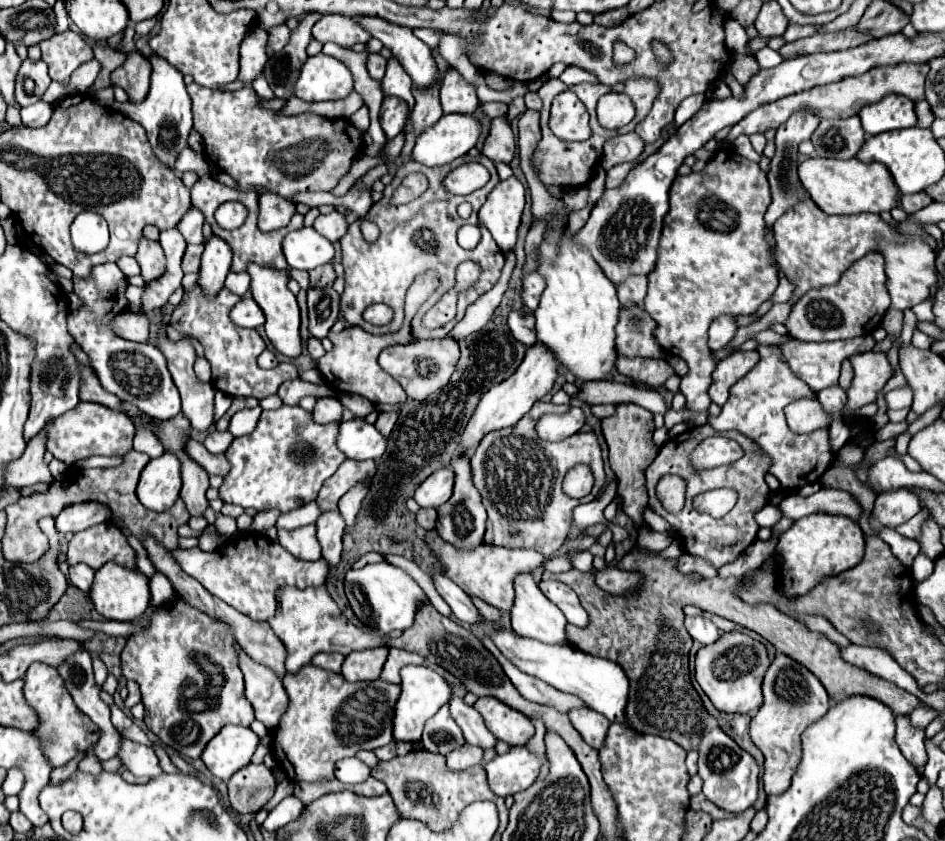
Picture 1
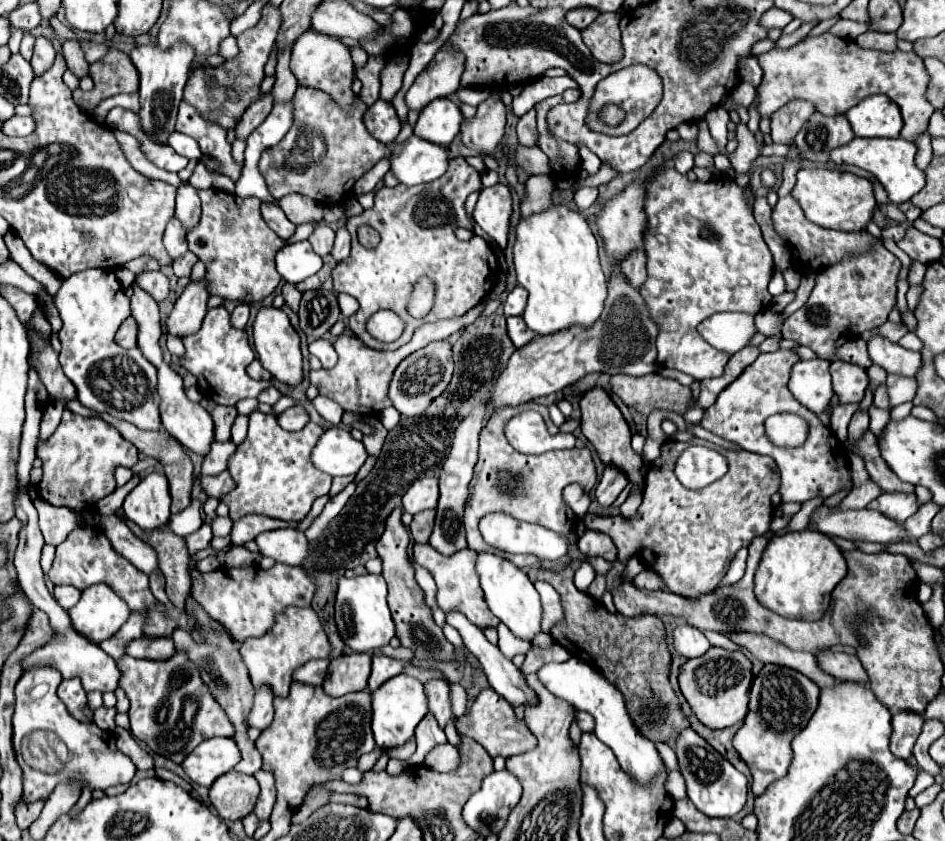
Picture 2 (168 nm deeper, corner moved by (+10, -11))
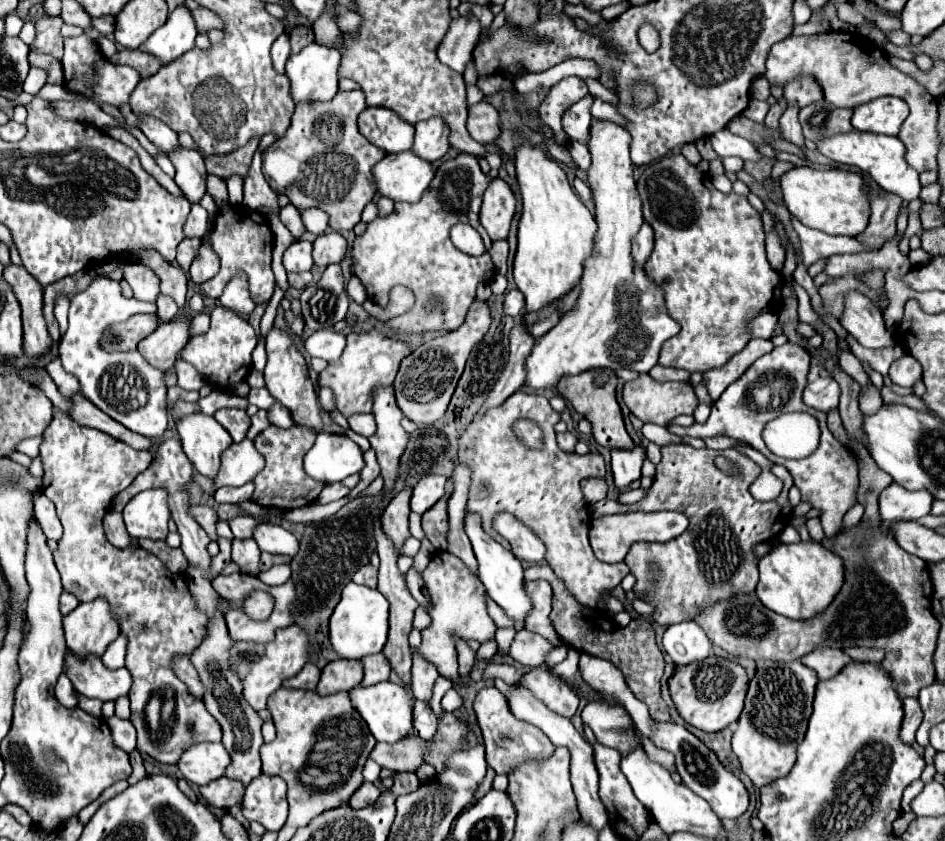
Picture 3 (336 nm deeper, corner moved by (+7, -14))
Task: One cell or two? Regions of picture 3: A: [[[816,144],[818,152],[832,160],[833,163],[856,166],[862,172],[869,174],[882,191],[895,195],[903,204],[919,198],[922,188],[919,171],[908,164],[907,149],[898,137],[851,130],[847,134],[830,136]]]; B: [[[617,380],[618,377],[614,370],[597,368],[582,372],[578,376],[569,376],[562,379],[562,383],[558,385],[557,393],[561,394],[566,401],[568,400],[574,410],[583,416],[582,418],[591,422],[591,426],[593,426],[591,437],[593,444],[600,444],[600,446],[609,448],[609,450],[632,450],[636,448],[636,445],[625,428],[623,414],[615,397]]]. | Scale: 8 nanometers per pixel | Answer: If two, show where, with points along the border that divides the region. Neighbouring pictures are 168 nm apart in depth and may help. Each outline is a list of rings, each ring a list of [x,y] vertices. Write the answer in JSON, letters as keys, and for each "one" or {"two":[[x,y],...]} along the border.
{"A":"one","B":"one"}

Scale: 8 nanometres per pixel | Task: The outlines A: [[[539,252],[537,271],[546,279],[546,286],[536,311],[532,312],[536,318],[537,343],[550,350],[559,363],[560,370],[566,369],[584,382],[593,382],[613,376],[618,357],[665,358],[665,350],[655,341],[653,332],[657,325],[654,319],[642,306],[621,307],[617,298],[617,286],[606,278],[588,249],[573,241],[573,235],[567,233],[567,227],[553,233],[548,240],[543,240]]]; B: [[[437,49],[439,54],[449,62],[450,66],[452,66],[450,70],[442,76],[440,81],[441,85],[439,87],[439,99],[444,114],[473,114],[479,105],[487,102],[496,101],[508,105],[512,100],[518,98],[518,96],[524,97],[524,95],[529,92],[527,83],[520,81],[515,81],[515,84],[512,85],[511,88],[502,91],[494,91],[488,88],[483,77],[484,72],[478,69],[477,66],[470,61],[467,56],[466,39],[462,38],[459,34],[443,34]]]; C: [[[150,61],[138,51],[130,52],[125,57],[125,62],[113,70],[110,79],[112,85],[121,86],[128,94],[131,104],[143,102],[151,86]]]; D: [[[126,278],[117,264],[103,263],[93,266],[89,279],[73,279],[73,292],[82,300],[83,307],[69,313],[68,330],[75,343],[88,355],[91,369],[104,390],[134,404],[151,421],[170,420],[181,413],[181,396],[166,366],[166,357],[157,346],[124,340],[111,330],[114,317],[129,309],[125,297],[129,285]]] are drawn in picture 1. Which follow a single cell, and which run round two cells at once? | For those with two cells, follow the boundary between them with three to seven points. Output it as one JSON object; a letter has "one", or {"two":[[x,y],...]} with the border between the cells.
{"A":{"two":[[621,307],[614,329],[615,348],[619,356]]},"B":{"two":[[451,68],[454,67],[473,85],[475,94],[481,104]]},"C":"one","D":"one"}

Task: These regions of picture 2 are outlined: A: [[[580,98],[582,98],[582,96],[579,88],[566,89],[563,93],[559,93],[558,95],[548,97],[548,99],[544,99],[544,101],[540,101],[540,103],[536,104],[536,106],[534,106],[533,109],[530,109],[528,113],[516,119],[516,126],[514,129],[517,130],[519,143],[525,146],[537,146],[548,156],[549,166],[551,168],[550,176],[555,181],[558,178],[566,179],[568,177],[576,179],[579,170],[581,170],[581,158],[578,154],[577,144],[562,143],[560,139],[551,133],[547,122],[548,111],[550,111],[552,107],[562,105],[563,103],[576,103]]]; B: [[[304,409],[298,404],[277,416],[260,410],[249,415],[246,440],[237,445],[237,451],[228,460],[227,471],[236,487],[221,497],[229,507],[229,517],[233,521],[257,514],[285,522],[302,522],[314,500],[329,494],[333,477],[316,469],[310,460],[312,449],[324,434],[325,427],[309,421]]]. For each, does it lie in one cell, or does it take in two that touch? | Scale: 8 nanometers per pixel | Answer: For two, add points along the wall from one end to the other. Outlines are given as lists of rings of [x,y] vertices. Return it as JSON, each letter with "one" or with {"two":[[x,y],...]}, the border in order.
{"A":{"two":[[534,108],[538,131],[537,145]]},"B":{"two":[[277,416],[277,422],[290,431],[298,430],[309,421]]}}

